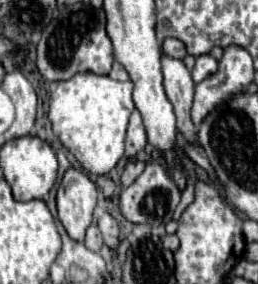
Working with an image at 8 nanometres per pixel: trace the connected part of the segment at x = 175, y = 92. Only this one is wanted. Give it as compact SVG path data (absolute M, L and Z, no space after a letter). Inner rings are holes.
M162 55L162 73L166 97L170 99L178 121L178 131L188 143L192 143L196 141L196 129L190 121L190 105L194 101L194 81L190 77L190 71L180 59L170 59Z

